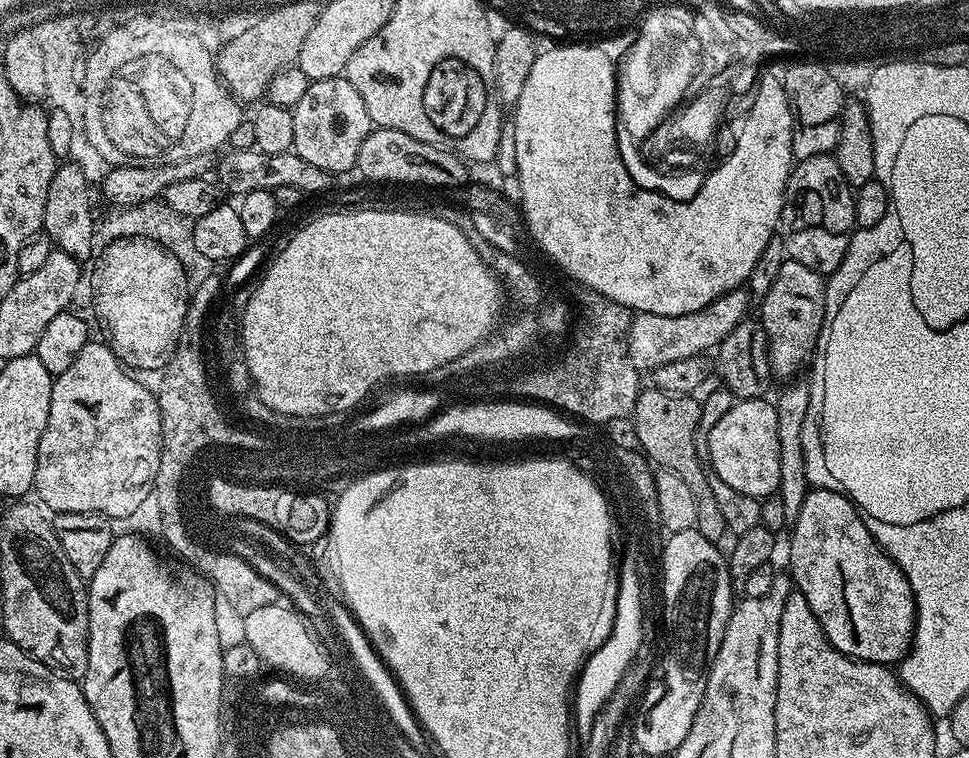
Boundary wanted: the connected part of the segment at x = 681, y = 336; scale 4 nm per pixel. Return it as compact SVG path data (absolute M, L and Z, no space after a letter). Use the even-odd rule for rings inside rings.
M738 287L719 296L713 304L707 304L702 310L694 310L685 316L637 312L633 315L628 331L627 354L642 370L653 370L679 359L711 353L719 349L730 330L734 330L734 326L741 324L749 315L748 302L750 303L749 293L743 287Z

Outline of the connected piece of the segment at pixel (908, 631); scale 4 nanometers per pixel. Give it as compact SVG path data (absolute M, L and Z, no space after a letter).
M813 487L802 502L802 510L798 510L791 528L788 568L792 583L795 591L801 592L806 602L810 602L810 610L814 610L828 641L842 655L854 660L899 665L907 656L912 635L916 633L916 595L910 590L910 582L906 582L906 574L902 574L899 566L881 550L864 525L856 505L840 492Z

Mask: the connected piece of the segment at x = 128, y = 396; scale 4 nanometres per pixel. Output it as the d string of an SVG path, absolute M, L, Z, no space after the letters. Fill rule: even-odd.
M89 342L86 346L82 346L82 354L78 354L78 358L74 358L73 364L61 376L53 379L50 414L46 422L46 430L42 434L42 442L38 442L36 482L34 485L35 495L40 495L41 501L39 500L39 503L45 509L51 510L53 508L53 513L56 514L62 512L81 512L82 514L94 514L95 516L107 516L113 521L119 522L123 516L134 515L147 500L149 503L150 497L153 495L155 478L159 472L161 452L159 402L154 395L153 389L151 387L148 389L146 385L139 384L135 378L137 379L129 369L120 363L120 359L115 356L107 343L101 342L101 344L96 344L96 342Z

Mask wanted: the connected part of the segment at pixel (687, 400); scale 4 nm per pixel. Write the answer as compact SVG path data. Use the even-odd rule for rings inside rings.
M652 386L649 393L640 400L637 424L645 444L644 456L653 465L674 470L694 493L694 502L698 502L696 531L702 534L702 538L720 542L726 536L722 514L718 511L718 502L714 502L714 490L710 490L705 461L701 453L700 456L696 453L696 432L701 431L700 400L692 394L676 395Z

